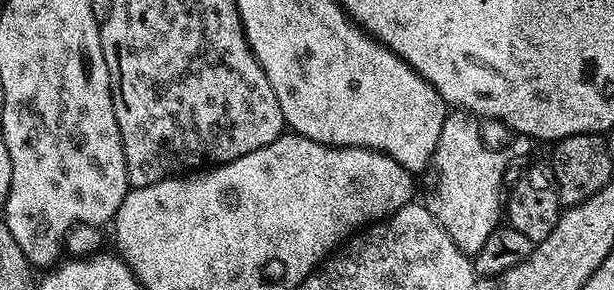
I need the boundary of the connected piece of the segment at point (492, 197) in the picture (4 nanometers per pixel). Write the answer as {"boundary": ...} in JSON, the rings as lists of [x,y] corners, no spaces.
{"boundary":[[[453,108],[448,111],[443,120],[443,132],[439,132],[439,144],[433,153],[433,159],[429,161],[429,169],[424,175],[425,198],[423,205],[439,220],[443,232],[455,240],[457,247],[467,255],[474,255],[483,248],[487,236],[502,221],[503,218],[503,186],[501,181],[505,178],[505,154],[501,150],[492,150],[481,139],[481,126],[476,114],[470,114],[468,110]]]}

